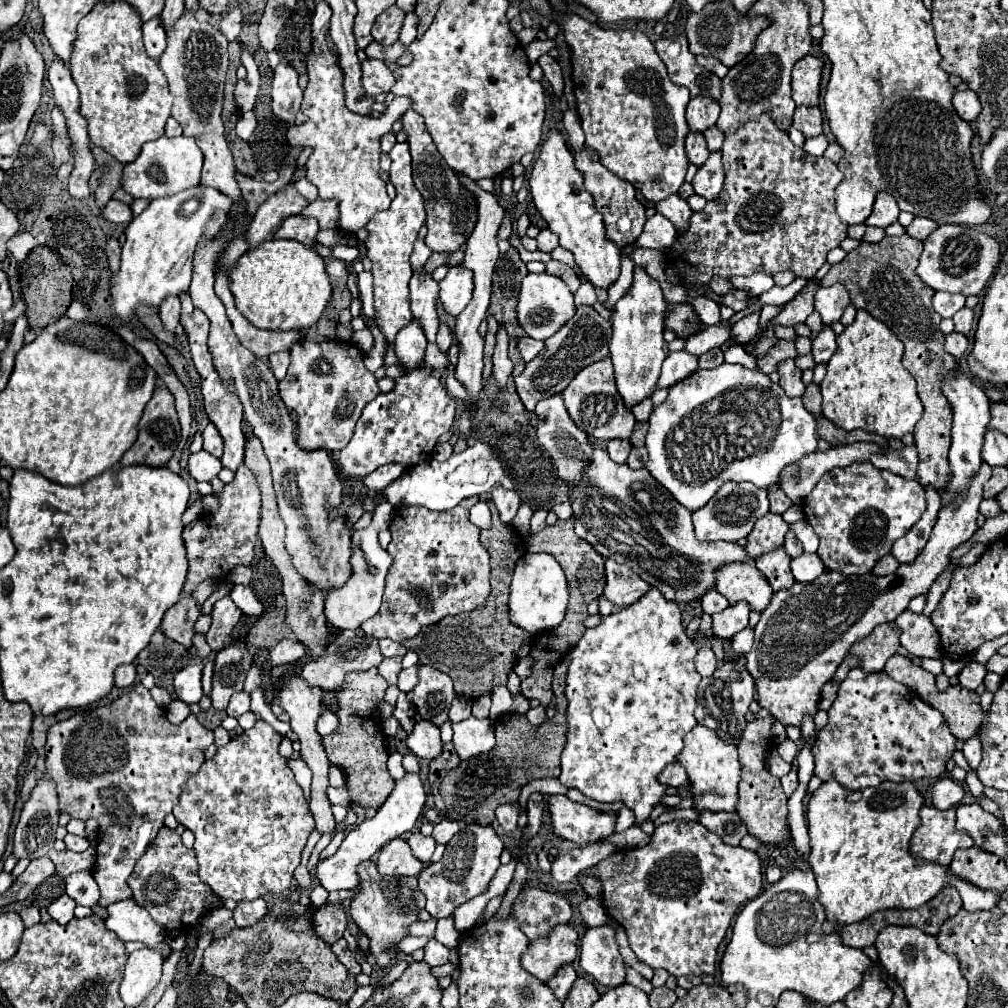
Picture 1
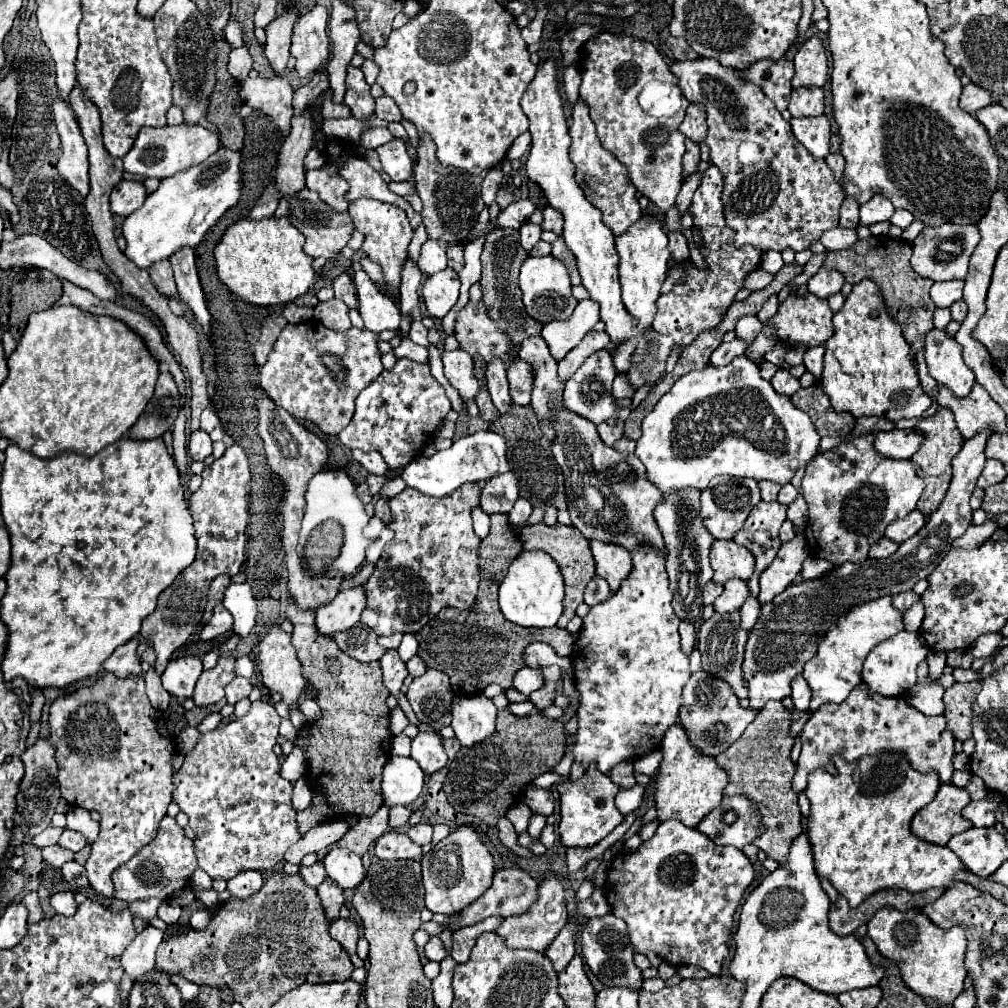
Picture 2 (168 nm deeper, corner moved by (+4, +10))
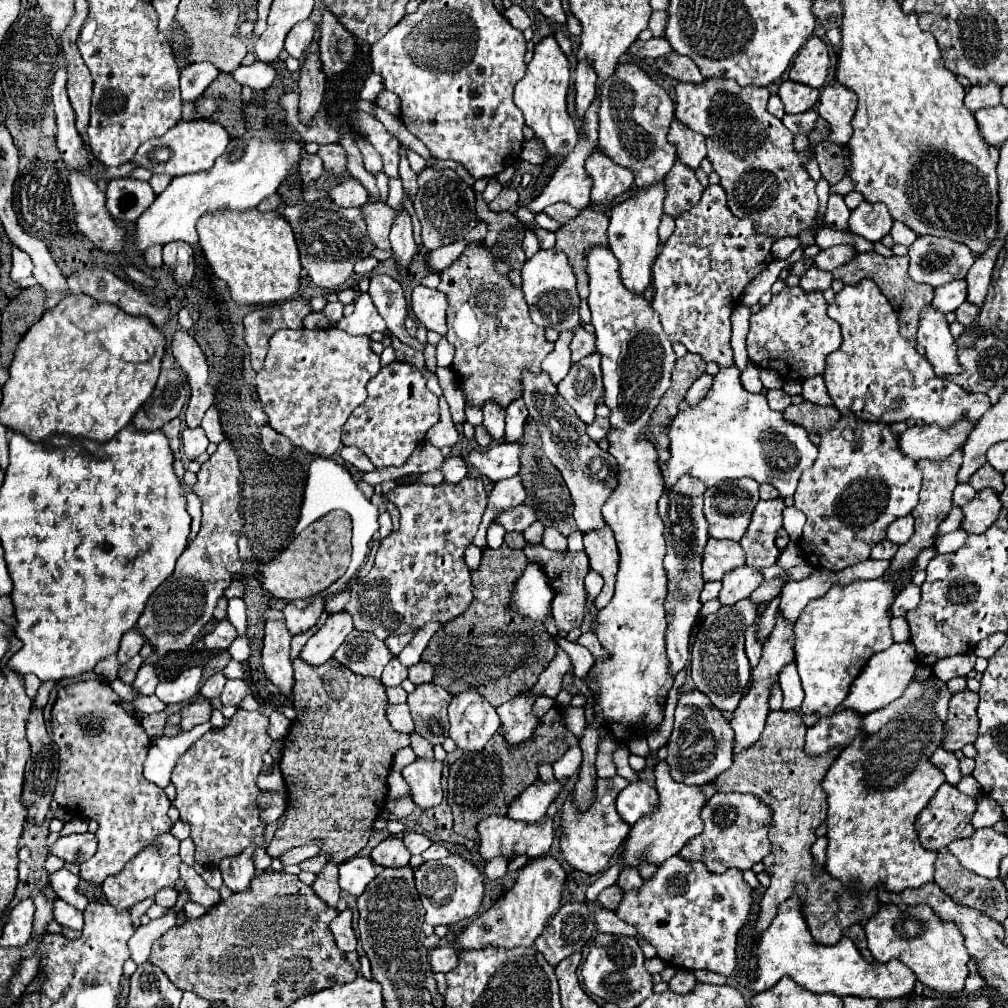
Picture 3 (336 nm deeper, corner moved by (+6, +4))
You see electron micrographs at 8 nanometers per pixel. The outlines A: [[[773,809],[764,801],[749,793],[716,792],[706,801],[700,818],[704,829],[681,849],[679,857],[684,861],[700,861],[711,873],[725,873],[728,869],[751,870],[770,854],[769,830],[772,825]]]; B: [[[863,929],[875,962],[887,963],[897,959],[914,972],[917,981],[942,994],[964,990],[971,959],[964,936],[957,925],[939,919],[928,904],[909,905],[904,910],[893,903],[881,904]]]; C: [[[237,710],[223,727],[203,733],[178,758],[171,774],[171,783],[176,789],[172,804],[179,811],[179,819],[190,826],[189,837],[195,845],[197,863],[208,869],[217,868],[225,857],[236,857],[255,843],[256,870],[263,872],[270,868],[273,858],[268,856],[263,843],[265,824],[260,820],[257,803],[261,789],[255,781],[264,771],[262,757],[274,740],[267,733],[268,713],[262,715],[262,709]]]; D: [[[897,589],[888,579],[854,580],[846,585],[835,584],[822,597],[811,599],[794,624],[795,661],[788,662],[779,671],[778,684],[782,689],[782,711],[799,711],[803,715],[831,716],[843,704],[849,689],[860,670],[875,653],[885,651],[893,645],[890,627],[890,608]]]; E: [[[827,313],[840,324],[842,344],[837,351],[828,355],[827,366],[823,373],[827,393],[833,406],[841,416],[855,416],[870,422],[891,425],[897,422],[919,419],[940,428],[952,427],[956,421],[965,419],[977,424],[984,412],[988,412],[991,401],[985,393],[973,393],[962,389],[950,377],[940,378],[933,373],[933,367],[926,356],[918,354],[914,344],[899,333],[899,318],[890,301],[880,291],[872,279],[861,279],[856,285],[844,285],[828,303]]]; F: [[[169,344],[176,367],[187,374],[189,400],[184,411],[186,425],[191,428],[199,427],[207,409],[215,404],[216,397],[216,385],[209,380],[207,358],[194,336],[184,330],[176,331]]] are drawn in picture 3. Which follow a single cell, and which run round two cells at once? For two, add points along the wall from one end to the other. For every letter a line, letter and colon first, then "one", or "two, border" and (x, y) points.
A: one
B: one
C: one
D: two, border (795, 661), (803, 693), (799, 710)
E: one
F: one

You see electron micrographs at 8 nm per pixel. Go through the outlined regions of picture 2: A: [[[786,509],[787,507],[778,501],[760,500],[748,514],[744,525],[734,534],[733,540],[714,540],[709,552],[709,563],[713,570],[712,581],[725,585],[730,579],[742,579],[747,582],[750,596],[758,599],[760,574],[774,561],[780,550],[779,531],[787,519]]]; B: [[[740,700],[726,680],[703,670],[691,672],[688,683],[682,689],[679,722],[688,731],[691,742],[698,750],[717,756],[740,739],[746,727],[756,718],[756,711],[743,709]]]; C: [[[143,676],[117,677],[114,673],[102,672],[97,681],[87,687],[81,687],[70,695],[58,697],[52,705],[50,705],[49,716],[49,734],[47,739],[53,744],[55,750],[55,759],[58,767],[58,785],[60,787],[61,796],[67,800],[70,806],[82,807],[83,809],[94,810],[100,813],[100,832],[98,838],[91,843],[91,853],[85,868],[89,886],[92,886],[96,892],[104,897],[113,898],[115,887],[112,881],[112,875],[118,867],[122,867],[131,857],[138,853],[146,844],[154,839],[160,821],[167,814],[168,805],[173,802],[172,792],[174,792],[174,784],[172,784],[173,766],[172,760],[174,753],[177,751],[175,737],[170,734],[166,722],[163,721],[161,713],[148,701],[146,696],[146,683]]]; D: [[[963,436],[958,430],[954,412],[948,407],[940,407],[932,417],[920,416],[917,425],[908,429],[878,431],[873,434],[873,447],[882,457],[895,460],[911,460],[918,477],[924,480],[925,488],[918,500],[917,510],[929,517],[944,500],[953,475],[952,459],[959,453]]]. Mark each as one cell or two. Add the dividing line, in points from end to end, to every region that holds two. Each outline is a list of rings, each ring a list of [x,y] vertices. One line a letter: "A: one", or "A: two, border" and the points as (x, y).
A: two, border (732, 540), (744, 546), (754, 558), (754, 570), (749, 576), (748, 581)
B: one
C: one
D: two, border (912, 429), (915, 429), (920, 434), (921, 442), (910, 457), (911, 459)

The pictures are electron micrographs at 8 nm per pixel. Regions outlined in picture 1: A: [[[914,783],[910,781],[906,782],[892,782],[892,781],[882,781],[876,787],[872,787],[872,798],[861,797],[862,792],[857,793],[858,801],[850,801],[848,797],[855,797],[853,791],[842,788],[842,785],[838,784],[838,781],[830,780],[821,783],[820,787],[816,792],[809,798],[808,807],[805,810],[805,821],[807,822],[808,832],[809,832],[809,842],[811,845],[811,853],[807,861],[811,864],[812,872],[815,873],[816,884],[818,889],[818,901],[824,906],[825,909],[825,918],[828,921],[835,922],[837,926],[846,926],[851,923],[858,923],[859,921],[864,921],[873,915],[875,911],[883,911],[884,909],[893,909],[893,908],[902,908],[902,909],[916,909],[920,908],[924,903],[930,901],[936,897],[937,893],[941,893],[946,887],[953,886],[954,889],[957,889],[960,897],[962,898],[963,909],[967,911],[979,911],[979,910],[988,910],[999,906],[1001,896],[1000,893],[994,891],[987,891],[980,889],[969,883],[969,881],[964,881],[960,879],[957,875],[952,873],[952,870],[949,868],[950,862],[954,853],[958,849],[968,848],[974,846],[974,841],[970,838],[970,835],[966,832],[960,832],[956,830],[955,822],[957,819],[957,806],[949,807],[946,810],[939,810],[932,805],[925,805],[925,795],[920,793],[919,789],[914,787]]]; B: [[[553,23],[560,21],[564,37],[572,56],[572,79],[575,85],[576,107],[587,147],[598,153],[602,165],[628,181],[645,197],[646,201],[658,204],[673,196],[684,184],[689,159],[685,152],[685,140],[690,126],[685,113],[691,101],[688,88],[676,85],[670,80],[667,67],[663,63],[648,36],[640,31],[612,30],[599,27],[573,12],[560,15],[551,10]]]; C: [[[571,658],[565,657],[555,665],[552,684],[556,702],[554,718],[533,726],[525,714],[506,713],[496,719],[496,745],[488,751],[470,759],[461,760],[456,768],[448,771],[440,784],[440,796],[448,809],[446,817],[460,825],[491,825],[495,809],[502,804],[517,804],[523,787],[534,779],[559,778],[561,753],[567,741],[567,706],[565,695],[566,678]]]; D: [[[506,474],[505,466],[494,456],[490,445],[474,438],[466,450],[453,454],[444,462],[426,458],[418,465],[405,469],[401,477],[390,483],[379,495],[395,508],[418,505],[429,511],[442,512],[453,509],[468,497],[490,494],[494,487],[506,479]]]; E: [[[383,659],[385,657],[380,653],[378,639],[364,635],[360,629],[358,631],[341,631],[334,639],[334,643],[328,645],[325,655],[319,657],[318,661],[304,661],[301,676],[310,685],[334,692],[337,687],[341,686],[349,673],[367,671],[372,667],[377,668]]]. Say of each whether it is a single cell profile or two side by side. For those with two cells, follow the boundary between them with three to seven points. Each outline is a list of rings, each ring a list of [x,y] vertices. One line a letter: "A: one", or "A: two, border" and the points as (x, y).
A: two, border (924, 804), (918, 812), (919, 825), (911, 834), (909, 850), (915, 856), (948, 866)
B: one
C: one
D: one
E: one

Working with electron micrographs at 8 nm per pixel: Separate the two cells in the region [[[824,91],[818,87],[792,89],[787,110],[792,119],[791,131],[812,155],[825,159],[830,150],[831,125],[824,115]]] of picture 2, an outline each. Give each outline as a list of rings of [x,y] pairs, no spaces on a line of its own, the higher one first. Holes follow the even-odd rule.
[[[793,88],[787,110],[792,115],[792,118],[818,117],[824,114],[824,98],[822,88]]]
[[[827,117],[792,118],[789,122],[791,131],[802,146],[812,155],[825,159],[830,150],[832,136],[831,125]]]

